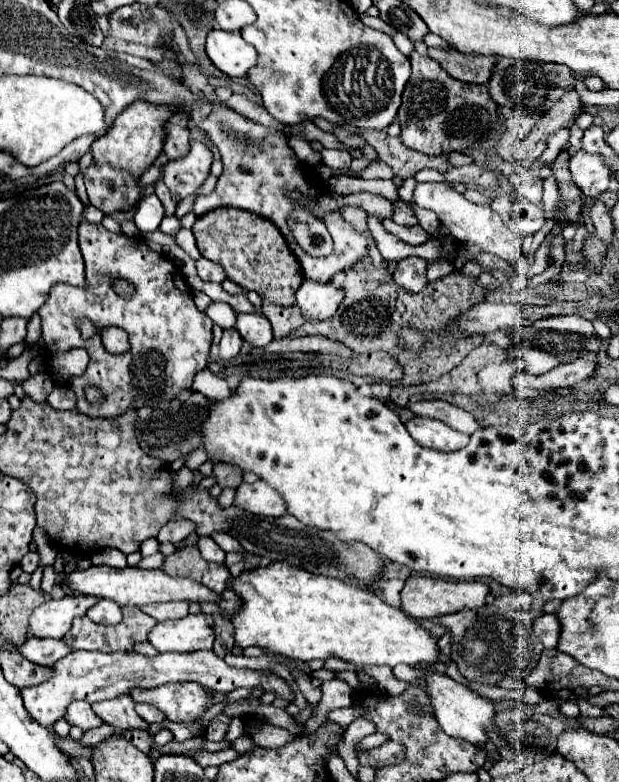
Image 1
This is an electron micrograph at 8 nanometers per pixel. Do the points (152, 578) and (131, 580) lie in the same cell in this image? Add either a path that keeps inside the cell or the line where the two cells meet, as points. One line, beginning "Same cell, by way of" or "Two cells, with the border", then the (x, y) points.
Same cell, by way of (141, 584)

